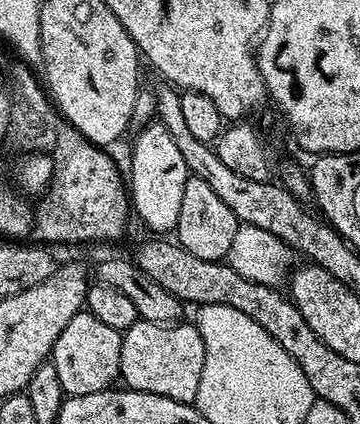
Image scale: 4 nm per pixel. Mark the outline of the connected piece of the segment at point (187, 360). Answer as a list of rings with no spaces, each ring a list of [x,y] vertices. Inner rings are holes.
[[[134,322],[128,330],[122,331],[121,364],[119,378],[124,387],[141,392],[153,392],[157,396],[169,396],[169,400],[181,400],[194,403],[197,387],[201,385],[201,368],[205,368],[205,340],[201,340],[201,332],[194,324],[172,324],[162,326],[152,322]]]

